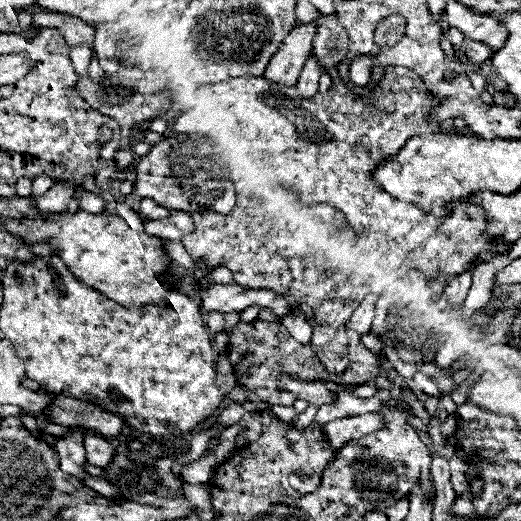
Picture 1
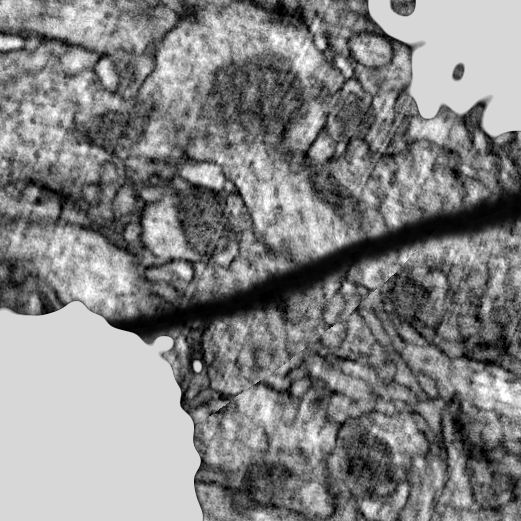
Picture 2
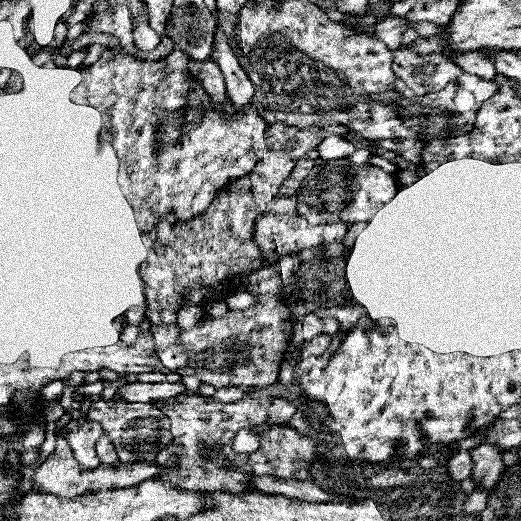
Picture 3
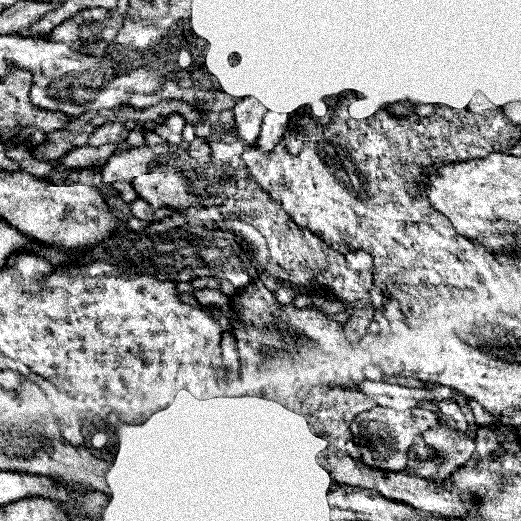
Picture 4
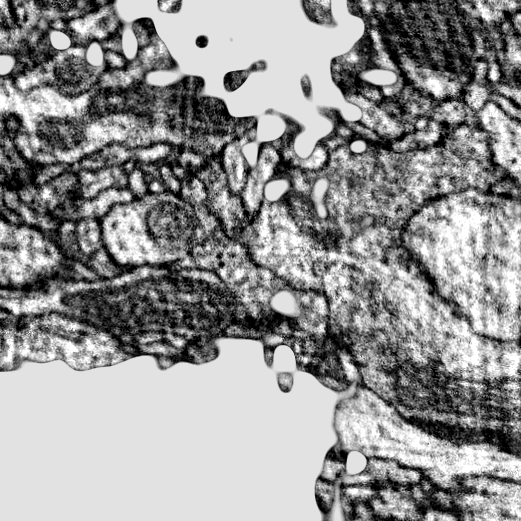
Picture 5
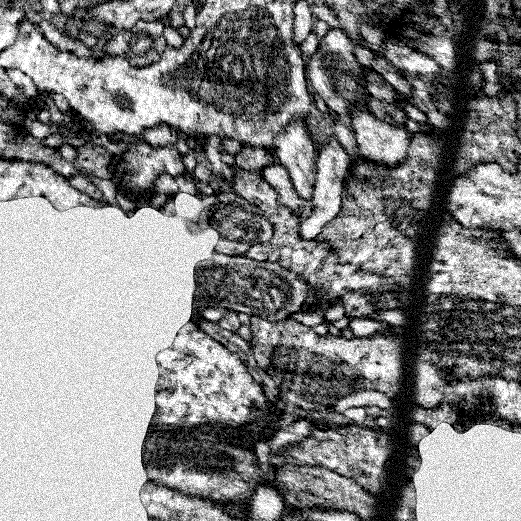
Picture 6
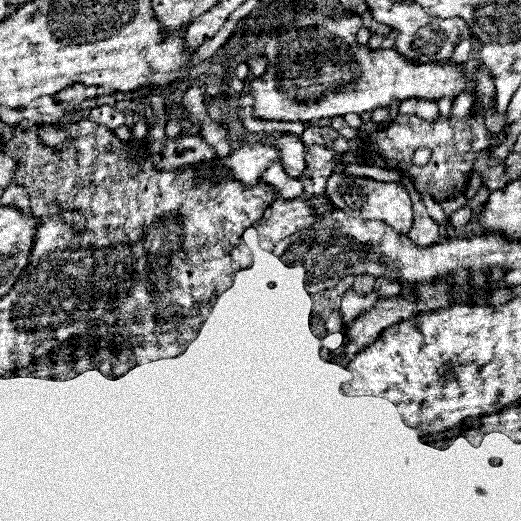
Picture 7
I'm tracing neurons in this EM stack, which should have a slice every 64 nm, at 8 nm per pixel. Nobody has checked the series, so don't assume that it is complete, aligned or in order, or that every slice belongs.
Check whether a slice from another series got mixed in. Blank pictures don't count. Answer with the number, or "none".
none

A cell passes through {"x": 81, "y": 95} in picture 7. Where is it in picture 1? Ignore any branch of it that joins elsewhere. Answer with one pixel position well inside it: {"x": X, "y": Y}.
{"x": 476, "y": 53}

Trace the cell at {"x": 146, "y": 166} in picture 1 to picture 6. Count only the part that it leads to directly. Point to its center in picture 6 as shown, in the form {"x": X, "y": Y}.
{"x": 224, "y": 226}

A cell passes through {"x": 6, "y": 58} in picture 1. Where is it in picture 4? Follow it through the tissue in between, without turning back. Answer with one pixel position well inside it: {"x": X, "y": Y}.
{"x": 11, "y": 23}

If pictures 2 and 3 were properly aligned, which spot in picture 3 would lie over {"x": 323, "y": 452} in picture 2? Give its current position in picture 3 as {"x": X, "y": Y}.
{"x": 182, "y": 436}

